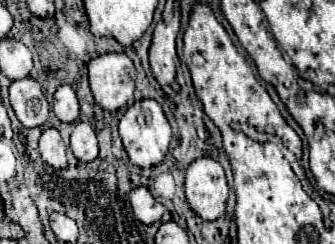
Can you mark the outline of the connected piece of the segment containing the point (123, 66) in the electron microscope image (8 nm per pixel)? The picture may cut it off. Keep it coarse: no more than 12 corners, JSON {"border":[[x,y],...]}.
{"border":[[126,53],[88,63],[102,109],[118,111],[134,95],[136,67]]}

